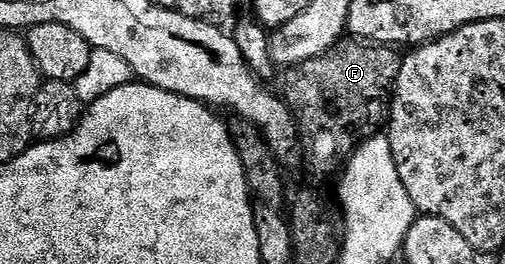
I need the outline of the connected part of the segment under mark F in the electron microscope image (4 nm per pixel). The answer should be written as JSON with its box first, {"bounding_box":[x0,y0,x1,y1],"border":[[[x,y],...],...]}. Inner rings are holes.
{"bounding_box":[283,39,402,181],"border":[[[349,39],[331,47],[325,54],[284,70],[283,98],[296,121],[300,144],[305,144],[309,173],[317,181],[325,181],[344,166],[356,149],[386,128],[393,85],[401,70],[402,54],[396,48]]]}

